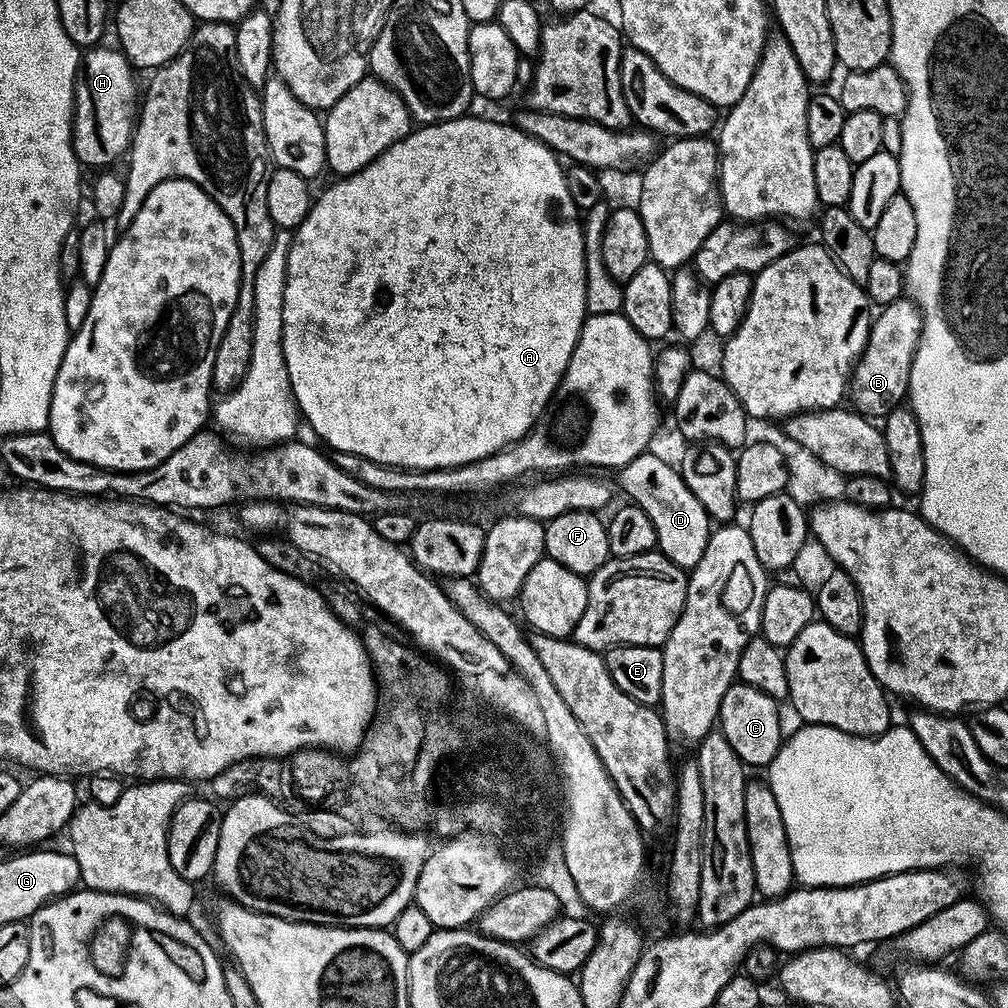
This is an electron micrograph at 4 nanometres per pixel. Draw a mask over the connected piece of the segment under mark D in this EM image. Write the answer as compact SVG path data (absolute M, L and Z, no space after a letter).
M645 450L619 469L620 486L631 503L639 506L654 524L657 549L675 565L691 570L701 560L712 533L712 520L680 476L679 469Z

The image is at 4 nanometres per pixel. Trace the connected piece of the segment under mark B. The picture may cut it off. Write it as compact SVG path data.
M911 299L895 300L883 305L875 313L872 329L868 332L868 344L856 361L856 367L853 368L850 377L851 407L861 416L869 418L888 416L907 397L910 370L920 341L921 330L920 310Z

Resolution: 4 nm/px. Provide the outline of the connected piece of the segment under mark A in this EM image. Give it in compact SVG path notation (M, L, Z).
M473 114L459 116L456 120L447 120L441 124L425 124L408 133L404 139L394 142L374 162L362 170L337 179L324 193L317 195L312 202L306 218L292 232L292 245L286 258L286 282L282 294L282 350L288 371L288 385L292 387L292 398L296 402L299 415L308 419L308 424L329 444L329 449L337 452L358 454L370 458L379 464L389 464L395 468L457 468L470 462L478 462L490 454L508 448L536 425L536 420L548 407L548 402L560 386L566 366L576 349L580 331L586 319L584 303L586 302L586 282L584 281L583 230L578 219L578 209L570 198L568 174L561 157L549 150L538 138L526 134L515 123L499 124L496 120L479 120Z

